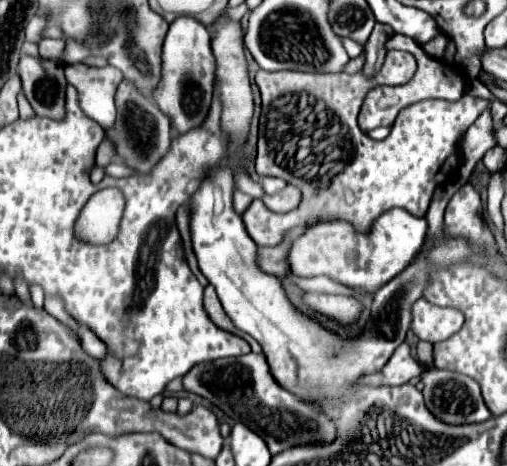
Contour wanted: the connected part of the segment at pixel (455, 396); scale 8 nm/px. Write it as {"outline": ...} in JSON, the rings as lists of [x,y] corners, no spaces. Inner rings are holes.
{"outline":[[[425,368],[421,374],[421,382],[425,384],[423,396],[427,408],[443,422],[447,424],[473,424],[473,422],[485,422],[491,418],[489,408],[485,406],[481,398],[479,384],[471,380],[469,376],[463,376],[459,372],[451,370],[439,370],[439,368]]]}

